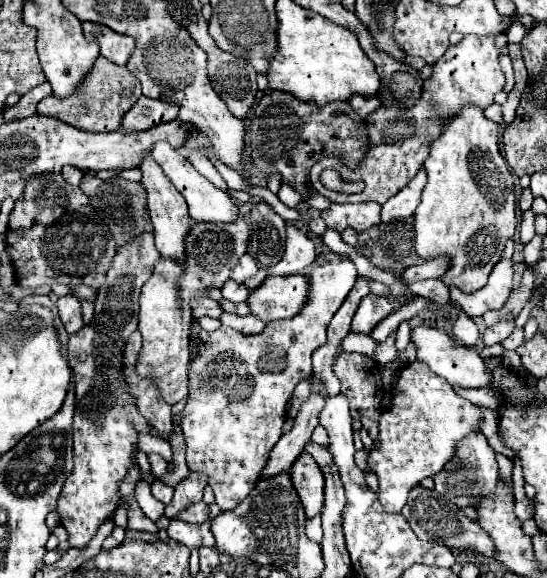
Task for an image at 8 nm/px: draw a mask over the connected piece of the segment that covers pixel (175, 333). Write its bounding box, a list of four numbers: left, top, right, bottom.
[139,213,249,405]

